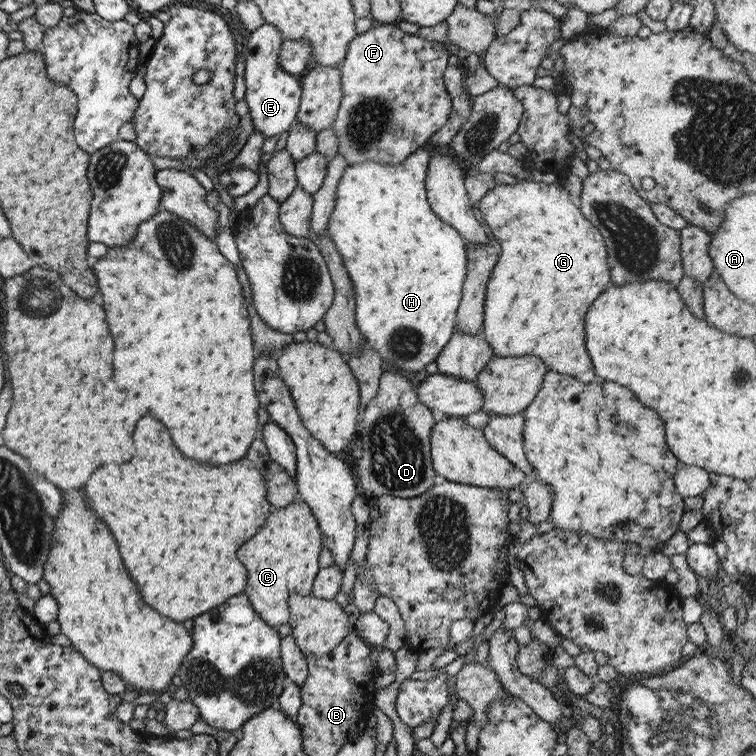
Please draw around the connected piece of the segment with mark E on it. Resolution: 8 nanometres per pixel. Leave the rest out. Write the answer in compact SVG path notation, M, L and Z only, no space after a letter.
M263 23L259 28L252 30L243 48L245 59L245 90L244 99L247 104L247 112L253 124L253 130L261 132L263 138L279 136L289 130L291 122L296 119L299 108L301 88L299 77L282 72L279 68L279 45L283 38L275 30L275 26Z

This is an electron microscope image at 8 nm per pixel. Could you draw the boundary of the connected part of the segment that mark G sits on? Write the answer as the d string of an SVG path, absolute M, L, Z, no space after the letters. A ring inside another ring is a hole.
M520 179L513 185L495 184L480 198L477 208L500 248L487 281L481 326L492 356L535 356L547 371L569 374L583 384L597 380L585 350L583 316L610 282L605 242L599 230L570 202L560 182L546 184Z

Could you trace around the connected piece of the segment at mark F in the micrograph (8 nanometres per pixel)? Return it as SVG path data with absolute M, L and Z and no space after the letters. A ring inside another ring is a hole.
M383 24L356 34L347 43L345 56L339 64L341 102L331 127L337 138L337 153L345 164L363 160L379 164L399 164L408 154L421 149L431 135L439 130L451 113L451 98L442 82L448 52L440 42L427 41L417 34L406 34L396 26Z

